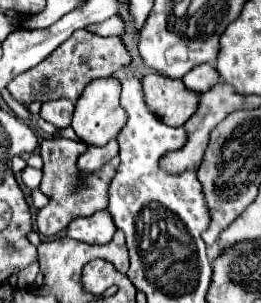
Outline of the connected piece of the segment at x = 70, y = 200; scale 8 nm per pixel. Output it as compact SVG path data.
M52 137L44 139L39 145L39 154L43 159L43 177L40 183L40 191L50 197L48 205L38 210L38 231L44 237L54 237L62 229L68 227L68 223L76 217L90 217L96 211L106 209L108 205L108 185L114 177L114 171L118 167L118 157L108 161L102 169L94 173L78 173L76 171L76 159L86 151L86 145L82 141L72 141L66 137Z

